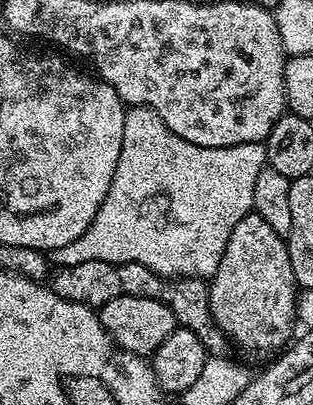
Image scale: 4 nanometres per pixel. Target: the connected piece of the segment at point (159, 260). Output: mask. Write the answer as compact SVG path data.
M133 106L125 113L122 132L122 154L118 168L102 208L94 216L90 228L70 244L51 251L57 267L82 264L86 260L107 262L141 262L155 274L166 278L211 279L226 252L230 232L242 216L253 213L254 183L268 157L263 142L234 144L226 148L206 148L179 138L148 106Z

